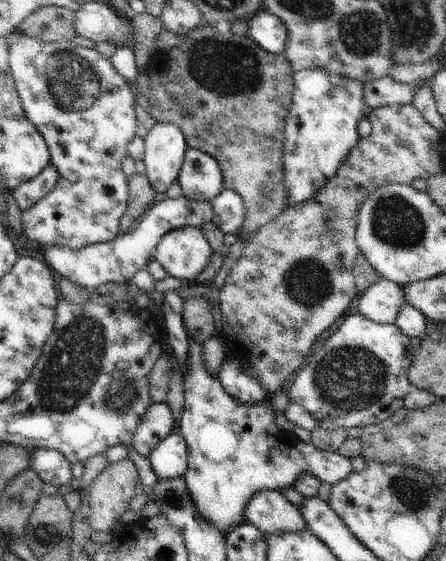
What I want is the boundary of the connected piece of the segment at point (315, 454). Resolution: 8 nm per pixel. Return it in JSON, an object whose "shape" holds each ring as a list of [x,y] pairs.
{"shape":[[[188,339],[188,341],[189,368],[186,375],[182,376],[185,393],[184,411],[177,428],[188,446],[187,470],[183,476],[191,502],[199,513],[199,517],[216,527],[224,539],[231,531],[234,531],[234,528],[248,523],[246,508],[250,500],[262,490],[280,492],[285,495],[285,491],[294,488],[297,479],[304,473],[312,474],[322,483],[330,483],[333,486],[353,472],[352,463],[342,454],[317,448],[313,442],[304,442],[293,431],[280,430],[276,426],[274,410],[270,407],[269,401],[250,405],[232,397],[217,376],[210,375],[204,369],[203,345],[195,340]]]}

